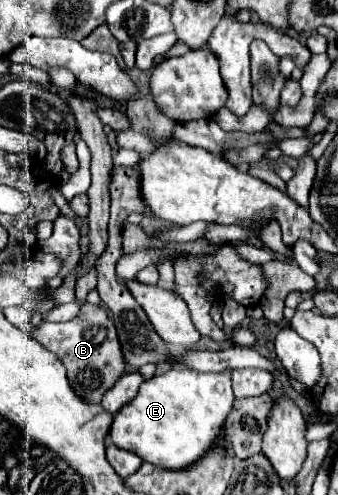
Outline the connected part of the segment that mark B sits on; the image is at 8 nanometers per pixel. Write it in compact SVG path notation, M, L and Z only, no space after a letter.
M85 302L73 320L59 324L43 322L39 328L35 328L31 336L37 338L37 342L41 342L47 350L57 354L57 358L67 368L67 378L73 390L91 404L99 404L103 394L115 384L115 380L123 376L125 362L123 362L117 330L109 320L105 308L101 306L93 306Z

